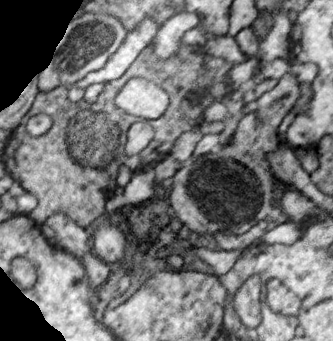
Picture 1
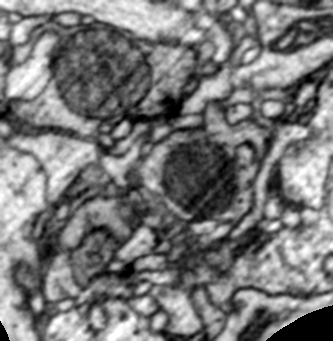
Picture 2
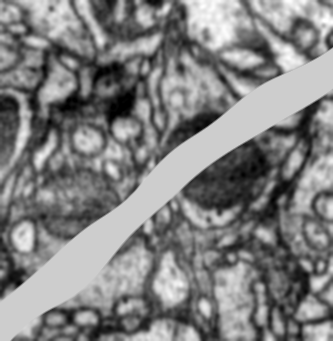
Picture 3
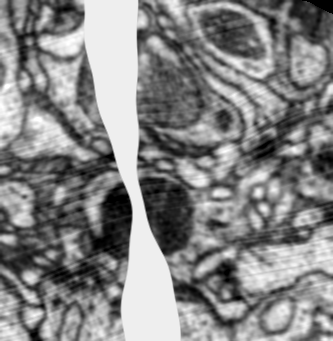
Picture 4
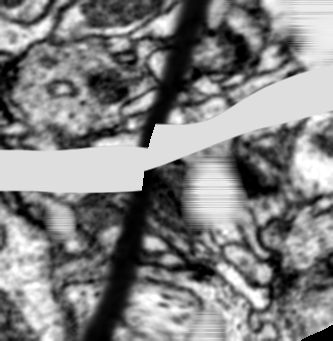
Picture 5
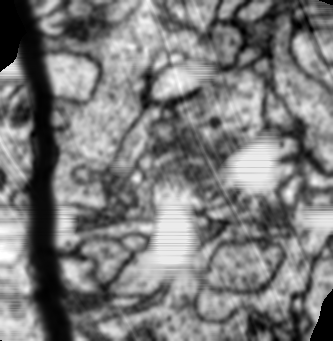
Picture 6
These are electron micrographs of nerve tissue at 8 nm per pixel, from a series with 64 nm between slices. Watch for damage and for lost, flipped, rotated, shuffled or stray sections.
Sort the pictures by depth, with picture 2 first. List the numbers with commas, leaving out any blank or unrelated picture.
2, 4, 3, 1, 5, 6

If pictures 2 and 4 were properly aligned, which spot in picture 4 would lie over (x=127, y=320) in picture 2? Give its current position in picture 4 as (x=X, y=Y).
(x=10, y=295)

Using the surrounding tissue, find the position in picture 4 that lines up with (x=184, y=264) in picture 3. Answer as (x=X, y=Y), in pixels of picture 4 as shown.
(x=55, y=163)

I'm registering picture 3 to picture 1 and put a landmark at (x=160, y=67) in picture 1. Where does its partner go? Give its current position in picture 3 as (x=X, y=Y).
(x=69, y=101)

